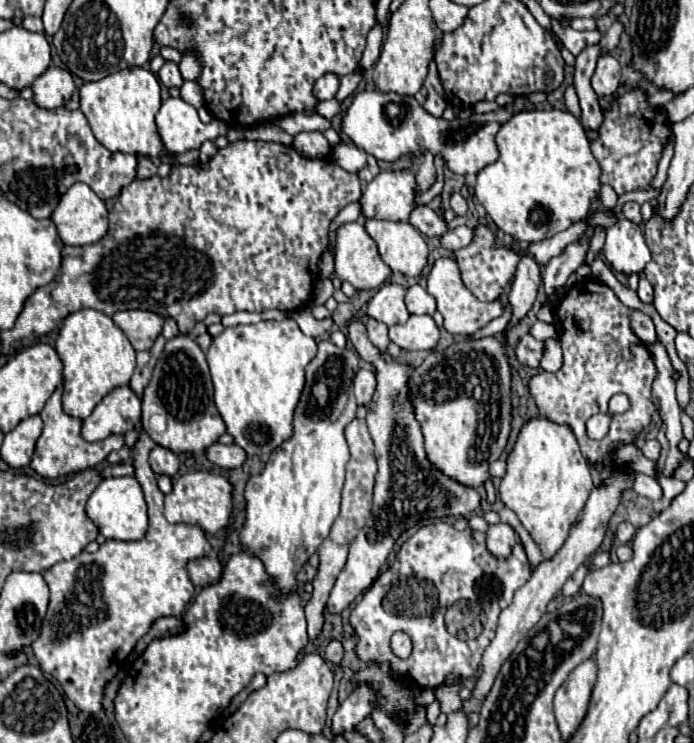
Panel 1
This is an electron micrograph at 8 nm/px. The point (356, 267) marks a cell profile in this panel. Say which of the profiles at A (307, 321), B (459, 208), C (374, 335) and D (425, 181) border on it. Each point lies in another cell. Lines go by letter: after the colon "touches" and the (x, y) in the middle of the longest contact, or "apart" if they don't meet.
A: apart
B: apart
C: apart
D: apart

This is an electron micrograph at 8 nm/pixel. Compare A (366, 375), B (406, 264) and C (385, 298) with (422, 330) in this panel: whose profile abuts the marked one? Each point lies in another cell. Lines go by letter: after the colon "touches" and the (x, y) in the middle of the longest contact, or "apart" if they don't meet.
A: apart
B: apart
C: touches (400, 323)

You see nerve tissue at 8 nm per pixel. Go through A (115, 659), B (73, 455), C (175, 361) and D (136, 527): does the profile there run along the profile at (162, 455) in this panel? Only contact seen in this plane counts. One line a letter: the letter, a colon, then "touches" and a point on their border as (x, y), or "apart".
A: touches (149, 461)
B: apart
C: touches (169, 448)
D: apart

